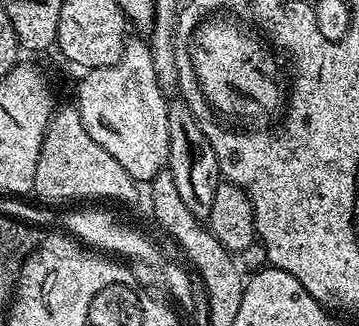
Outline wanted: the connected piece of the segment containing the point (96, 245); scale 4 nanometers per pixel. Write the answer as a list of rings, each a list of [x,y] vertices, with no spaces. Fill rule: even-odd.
[[[71,206],[68,212],[63,212],[56,218],[55,224],[60,233],[66,234],[79,241],[80,244],[98,250],[103,254],[110,254],[115,258],[126,258],[128,261],[140,260],[143,264],[148,264],[151,268],[156,268],[163,275],[163,280],[167,283],[169,291],[175,295],[175,300],[179,304],[191,306],[196,303],[195,296],[191,293],[191,280],[183,273],[183,268],[179,264],[174,264],[171,260],[163,257],[163,252],[146,236],[143,232],[138,232],[135,228],[130,228],[127,224],[122,224],[111,212],[102,212],[99,206]]]

